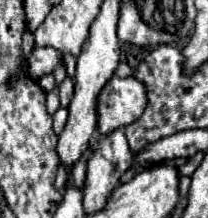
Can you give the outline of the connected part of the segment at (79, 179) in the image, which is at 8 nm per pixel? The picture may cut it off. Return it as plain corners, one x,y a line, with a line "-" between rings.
79,158
79,160
73,164
73,168
71,168
71,180
67,182
69,186
73,186
73,188
77,188
77,190
83,186
83,178
85,178
85,172
87,172
85,160
87,160
87,158

